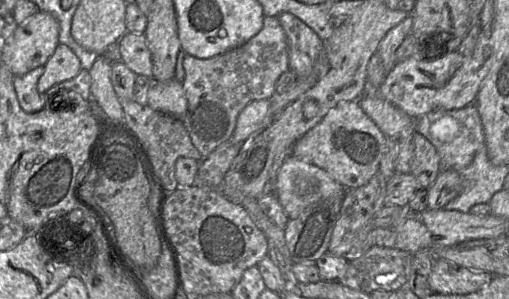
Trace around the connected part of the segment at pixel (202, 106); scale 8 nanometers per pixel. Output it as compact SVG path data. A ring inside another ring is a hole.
M265 16L260 32L243 45L207 59L200 59L186 53L183 67L185 71L183 87L188 108L182 122L203 160L220 144L231 138L237 117L243 108L254 100L270 99L273 96L277 80L290 67L287 37L276 16Z

